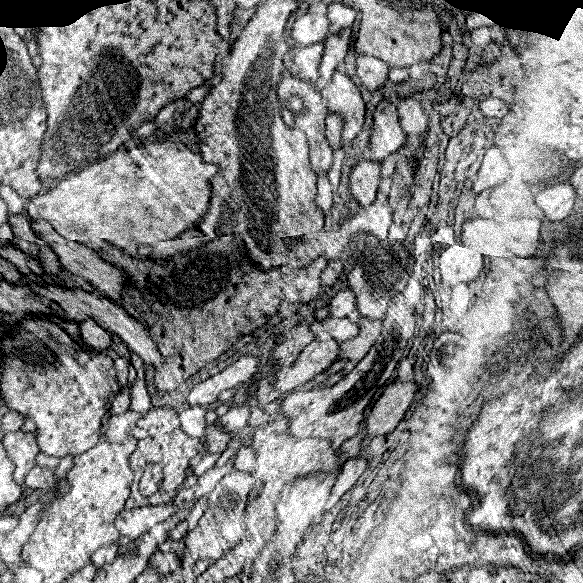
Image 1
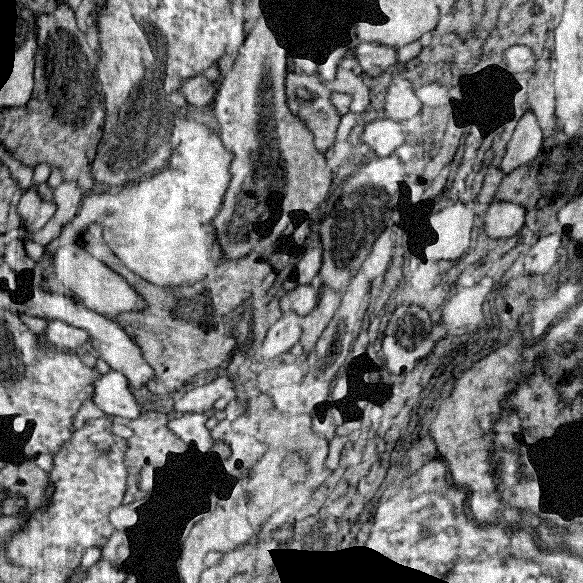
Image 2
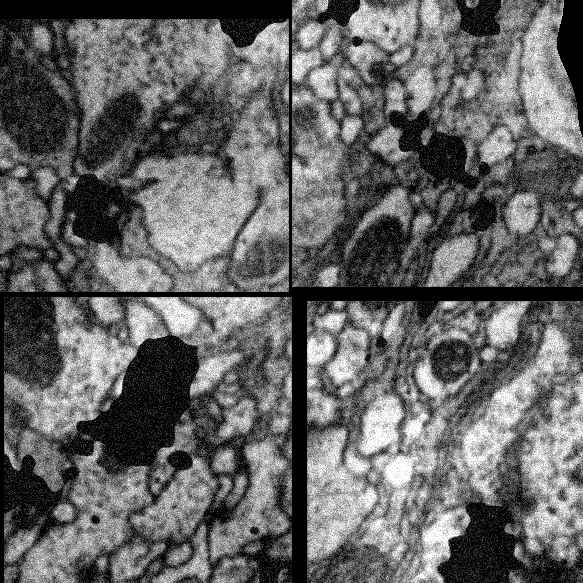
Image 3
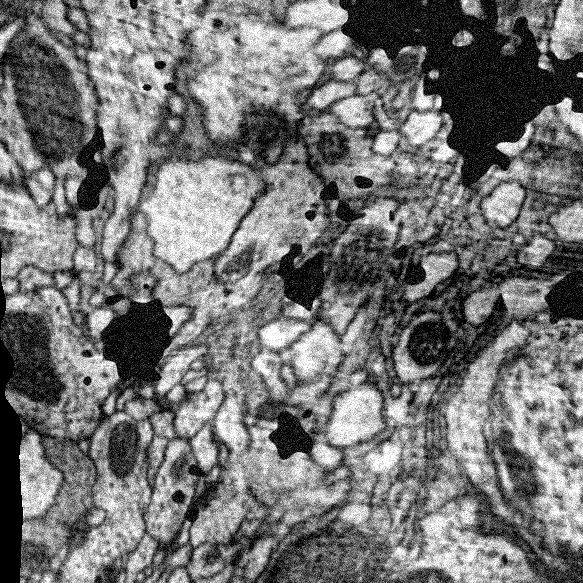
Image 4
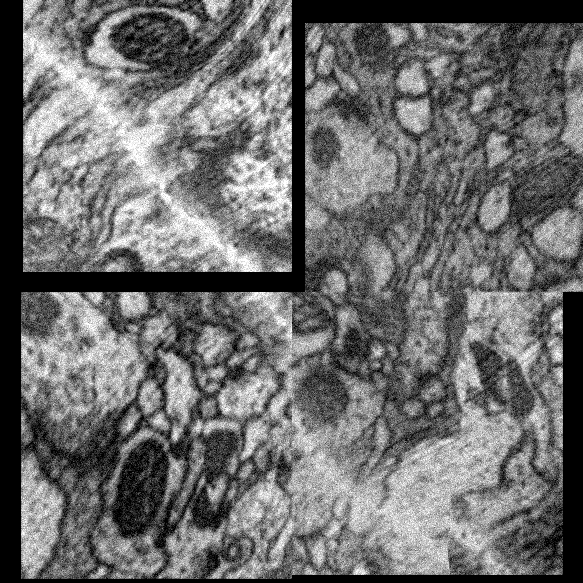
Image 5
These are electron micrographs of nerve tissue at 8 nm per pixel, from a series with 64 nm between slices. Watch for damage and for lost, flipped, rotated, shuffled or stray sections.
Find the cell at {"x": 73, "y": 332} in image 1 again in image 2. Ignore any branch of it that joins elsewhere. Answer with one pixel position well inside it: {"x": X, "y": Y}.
{"x": 38, "y": 325}

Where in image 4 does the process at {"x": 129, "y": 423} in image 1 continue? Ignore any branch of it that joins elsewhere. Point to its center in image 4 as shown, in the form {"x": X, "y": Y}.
{"x": 120, "y": 453}

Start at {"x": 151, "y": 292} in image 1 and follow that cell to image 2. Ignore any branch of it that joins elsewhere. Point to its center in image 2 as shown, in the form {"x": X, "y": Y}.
{"x": 199, "y": 327}

